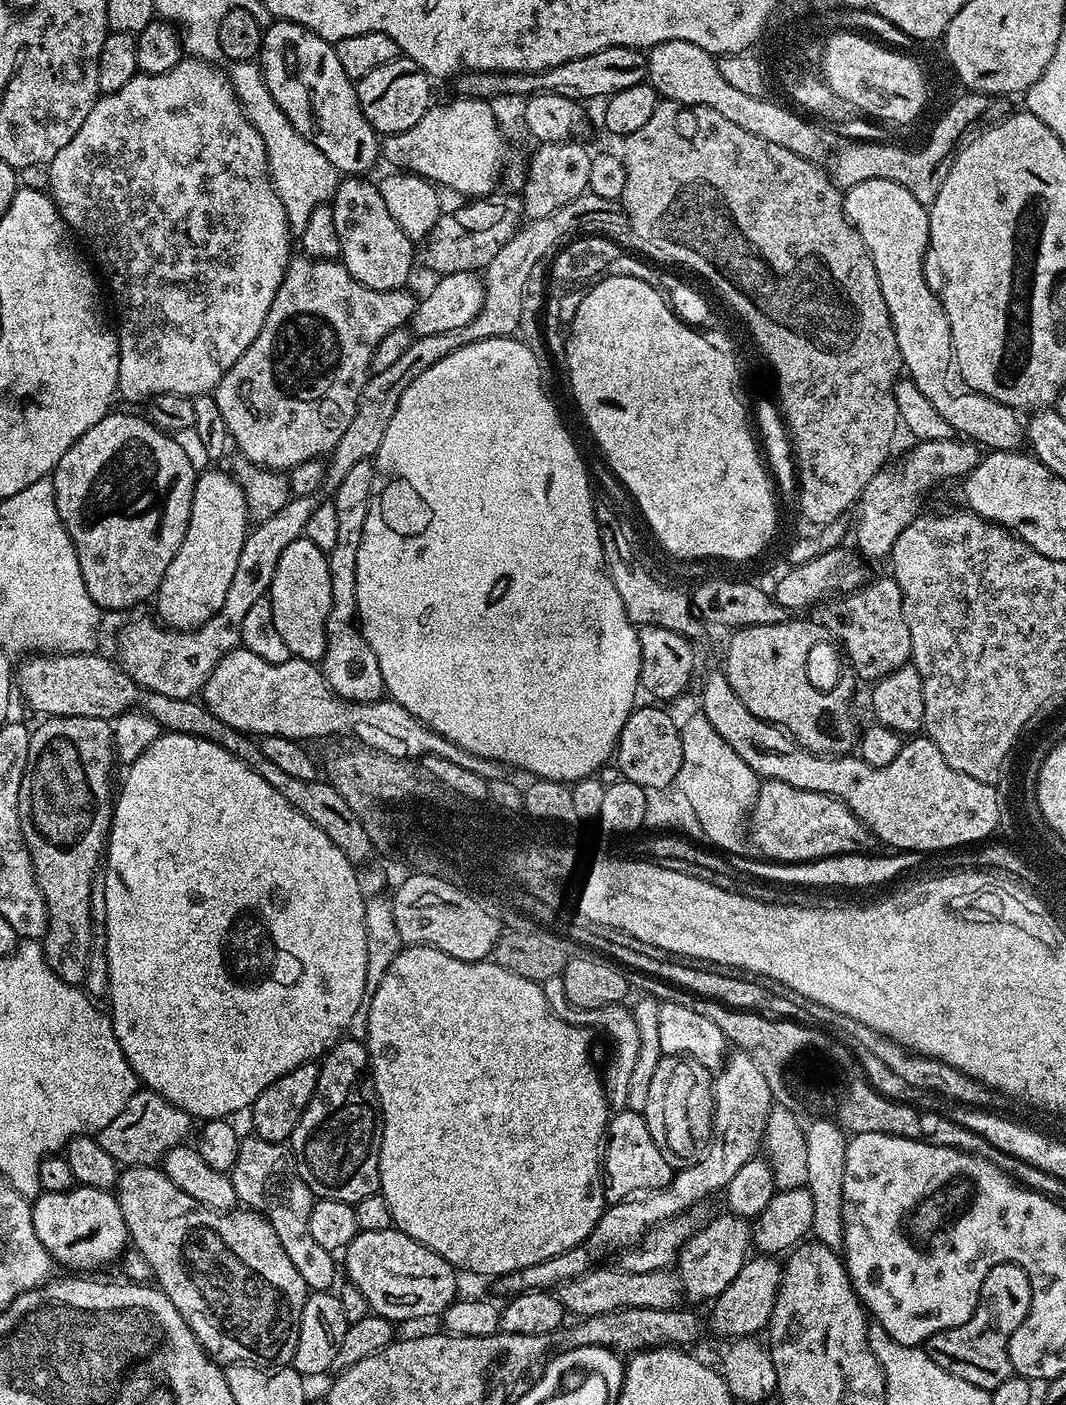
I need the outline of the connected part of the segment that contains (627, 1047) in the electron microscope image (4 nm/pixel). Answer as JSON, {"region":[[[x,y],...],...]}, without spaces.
{"region":[[[560,975],[554,978],[546,978],[542,982],[542,987],[546,994],[546,1002],[550,1002],[554,1014],[558,1014],[558,1018],[562,1018],[567,1024],[582,1024],[585,1028],[593,1030],[601,1028],[612,1039],[612,1052],[616,1057],[613,1058],[612,1065],[608,1068],[608,1076],[606,1072],[603,1077],[604,1097],[608,1099],[609,1109],[627,1109],[630,1074],[634,1074],[634,1070],[641,1067],[642,1064],[642,1061],[640,1061],[642,1053],[638,1022],[632,1016],[632,1008],[624,1004],[611,1004],[610,1006],[602,1006],[598,1010],[582,1010],[582,1006],[574,1006],[574,1002],[570,1002],[570,998],[566,998],[566,990],[562,986]]]}

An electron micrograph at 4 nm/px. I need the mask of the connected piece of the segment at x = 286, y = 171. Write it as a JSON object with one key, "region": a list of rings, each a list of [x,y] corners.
{"region":[[[236,62],[231,65],[230,79],[232,89],[240,104],[244,107],[244,115],[262,134],[262,140],[268,154],[268,172],[272,177],[272,184],[276,188],[278,198],[282,198],[282,206],[286,206],[288,227],[298,234],[306,230],[306,222],[310,222],[310,214],[318,206],[329,203],[336,194],[338,173],[336,167],[303,136],[294,130],[290,118],[282,114],[278,102],[270,94],[264,81],[264,73],[256,62]]]}

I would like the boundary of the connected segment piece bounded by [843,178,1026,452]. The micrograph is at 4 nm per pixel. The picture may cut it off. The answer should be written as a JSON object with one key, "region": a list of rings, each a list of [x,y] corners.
{"region":[[[870,178],[866,182],[858,182],[858,186],[847,189],[843,193],[844,216],[858,230],[870,258],[874,262],[874,270],[878,270],[878,286],[882,286],[882,298],[886,298],[886,306],[892,315],[894,334],[898,338],[898,350],[907,375],[922,390],[922,394],[950,422],[953,433],[963,439],[979,444],[981,449],[993,452],[1014,452],[1026,440],[1026,428],[1019,420],[1017,409],[1006,406],[981,392],[964,390],[961,396],[952,393],[952,384],[948,375],[954,372],[954,353],[952,350],[952,331],[950,322],[944,313],[944,306],[939,295],[932,293],[928,280],[924,277],[924,256],[929,255],[928,242],[928,208],[906,190],[906,186],[898,186],[898,182],[890,182],[882,178]]]}

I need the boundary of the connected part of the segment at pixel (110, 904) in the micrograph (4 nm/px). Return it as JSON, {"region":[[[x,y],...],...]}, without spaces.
{"region":[[[181,732],[161,734],[136,761],[127,765],[126,770],[128,773],[124,776],[124,785],[121,786],[120,792],[118,788],[118,795],[114,800],[112,827],[108,833],[106,845],[106,867],[102,872],[104,893],[106,894],[106,914],[102,924],[103,927],[108,927],[108,953],[106,953],[108,995],[106,1000],[107,1003],[112,1003],[110,1015],[114,1026],[114,1038],[118,1038],[118,1046],[122,1046],[122,1054],[126,1054],[137,1081],[147,1091],[158,1093],[162,1098],[169,1100],[171,1104],[183,1109],[189,1116],[199,1118],[201,1121],[232,1118],[235,1112],[240,1112],[243,1108],[245,1111],[251,1106],[258,1098],[258,1094],[262,1094],[262,1090],[266,1090],[266,1086],[270,1086],[270,1082],[278,1082],[278,1078],[282,1078],[282,1074],[290,1074],[290,1070],[294,1070],[298,1066],[319,1061],[324,1053],[349,1031],[351,1018],[354,1014],[358,1014],[365,1007],[366,993],[368,992],[366,980],[367,906],[366,898],[358,886],[358,868],[346,858],[346,854],[342,854],[342,850],[338,850],[338,846],[334,846],[334,842],[330,842],[330,838],[326,838],[326,834],[322,830],[318,830],[318,826],[314,826],[314,822],[310,822],[310,818],[306,818],[306,814],[302,814],[297,808],[290,806],[290,802],[286,802],[286,798],[282,798],[282,794],[278,794],[278,790],[274,790],[274,786],[270,786],[270,782],[266,782],[266,778],[262,778],[262,774],[254,774],[254,770],[250,770],[250,766],[246,766],[241,760],[234,758],[234,754],[230,754],[225,748],[214,742],[204,741],[196,736],[187,736]]]}

